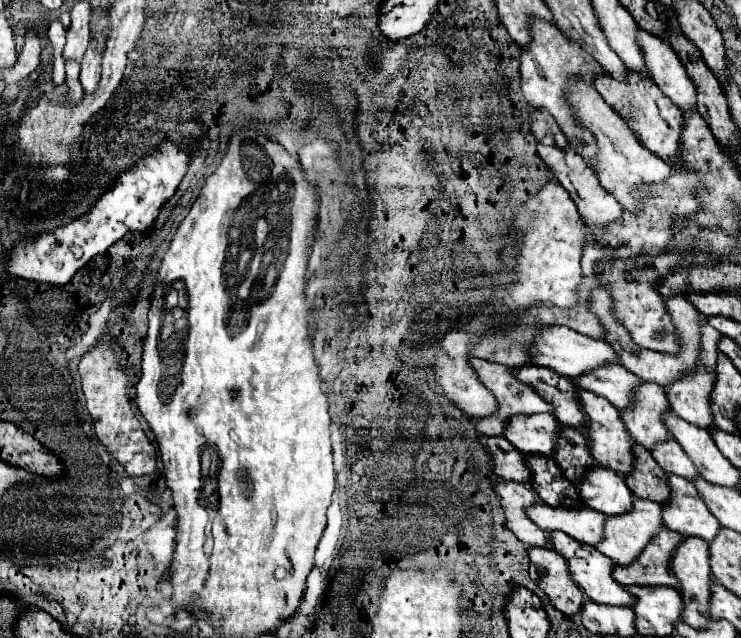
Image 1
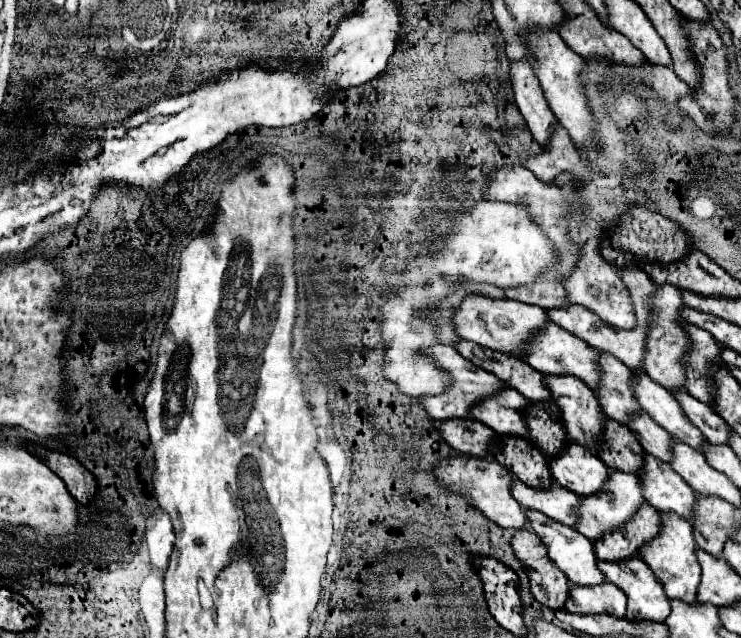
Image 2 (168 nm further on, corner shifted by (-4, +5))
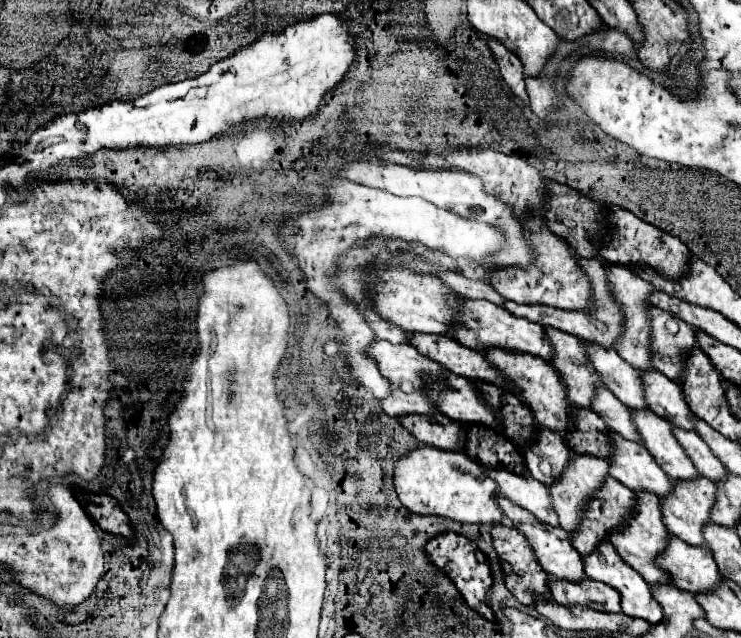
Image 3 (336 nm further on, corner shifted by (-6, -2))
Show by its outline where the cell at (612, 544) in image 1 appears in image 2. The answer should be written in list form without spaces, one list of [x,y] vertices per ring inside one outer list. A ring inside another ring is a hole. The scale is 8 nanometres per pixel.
[[[611,472],[611,484],[607,484],[607,492],[603,496],[583,496],[583,524],[577,524],[575,528],[587,536],[591,542],[597,542],[605,538],[607,534],[613,534],[621,530],[645,504],[643,496],[643,484],[637,476],[625,474],[625,472]]]

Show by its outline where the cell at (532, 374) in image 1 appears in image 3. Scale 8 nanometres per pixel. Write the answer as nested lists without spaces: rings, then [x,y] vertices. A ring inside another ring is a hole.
[[[409,333],[409,343],[427,359],[439,363],[455,375],[467,379],[485,379],[487,383],[497,383],[499,387],[511,389],[511,385],[501,377],[501,373],[493,371],[491,363],[479,351],[461,347],[449,335],[421,335]]]

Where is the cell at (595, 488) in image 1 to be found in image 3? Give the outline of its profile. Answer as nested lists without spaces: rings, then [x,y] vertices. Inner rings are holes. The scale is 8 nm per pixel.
[[[537,425],[535,441],[523,449],[527,471],[545,485],[551,485],[559,479],[563,467],[569,461],[569,455],[571,451],[567,443],[563,441],[563,435],[545,431],[539,425]]]

